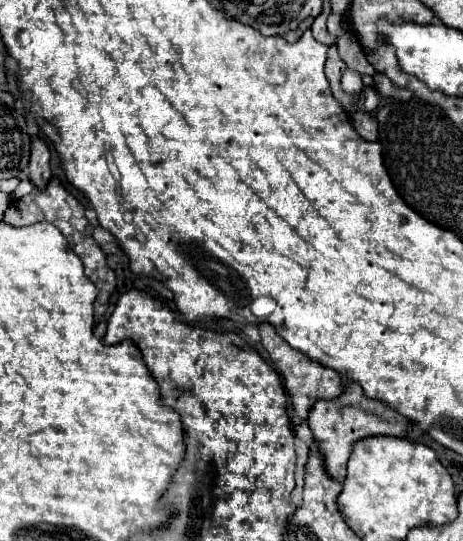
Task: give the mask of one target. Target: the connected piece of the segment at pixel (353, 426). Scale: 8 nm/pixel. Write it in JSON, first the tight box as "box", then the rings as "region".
{"box":[308,381,410,481],"region":[[[352,381],[344,387],[340,397],[332,399],[332,401],[322,401],[322,405],[314,405],[308,415],[308,425],[314,433],[314,439],[318,439],[320,447],[322,447],[322,455],[326,455],[324,461],[326,461],[328,473],[338,481],[344,481],[346,461],[350,457],[350,449],[352,449],[354,441],[370,437],[370,435],[406,437],[410,419],[400,417],[400,413],[390,409],[386,403],[366,397],[362,387]]]}

